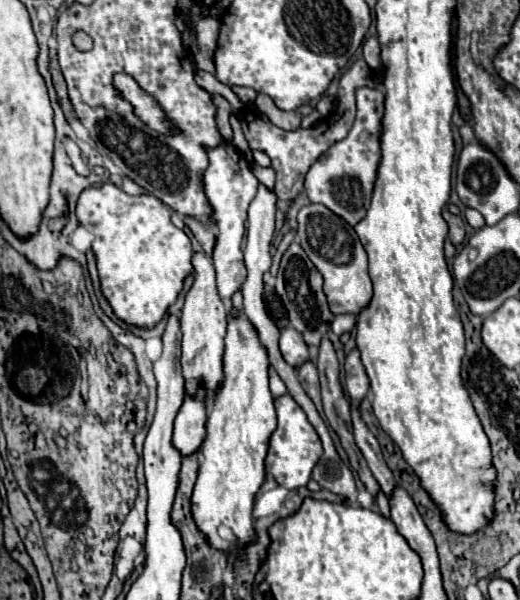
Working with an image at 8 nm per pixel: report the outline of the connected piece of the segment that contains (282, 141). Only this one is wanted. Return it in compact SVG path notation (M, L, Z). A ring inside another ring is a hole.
M357 59L339 79L339 89L337 89L337 107L335 111L327 117L327 123L321 121L319 125L313 125L309 129L297 129L297 131L283 131L279 127L275 127L261 111L257 109L249 109L245 113L245 117L241 117L241 125L243 125L243 133L245 133L245 139L251 147L251 151L259 149L263 151L265 155L269 155L271 159L271 167L275 169L275 195L281 199L293 199L297 195L297 189L295 189L295 181L299 177L303 177L309 167L337 141L345 139L347 133L351 131L353 127L353 121L355 121L355 89L359 85L367 85L367 87L377 87L379 85L379 79L377 75L369 69L369 65L365 63L365 59Z

